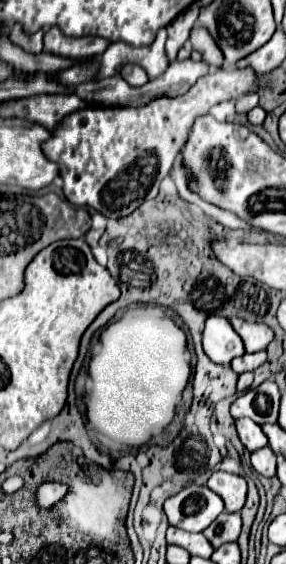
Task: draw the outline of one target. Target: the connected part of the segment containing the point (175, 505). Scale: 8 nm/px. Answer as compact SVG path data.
M191 484L175 496L167 498L163 510L171 526L189 532L201 532L213 522L213 518L217 518L223 512L223 502L207 486Z

